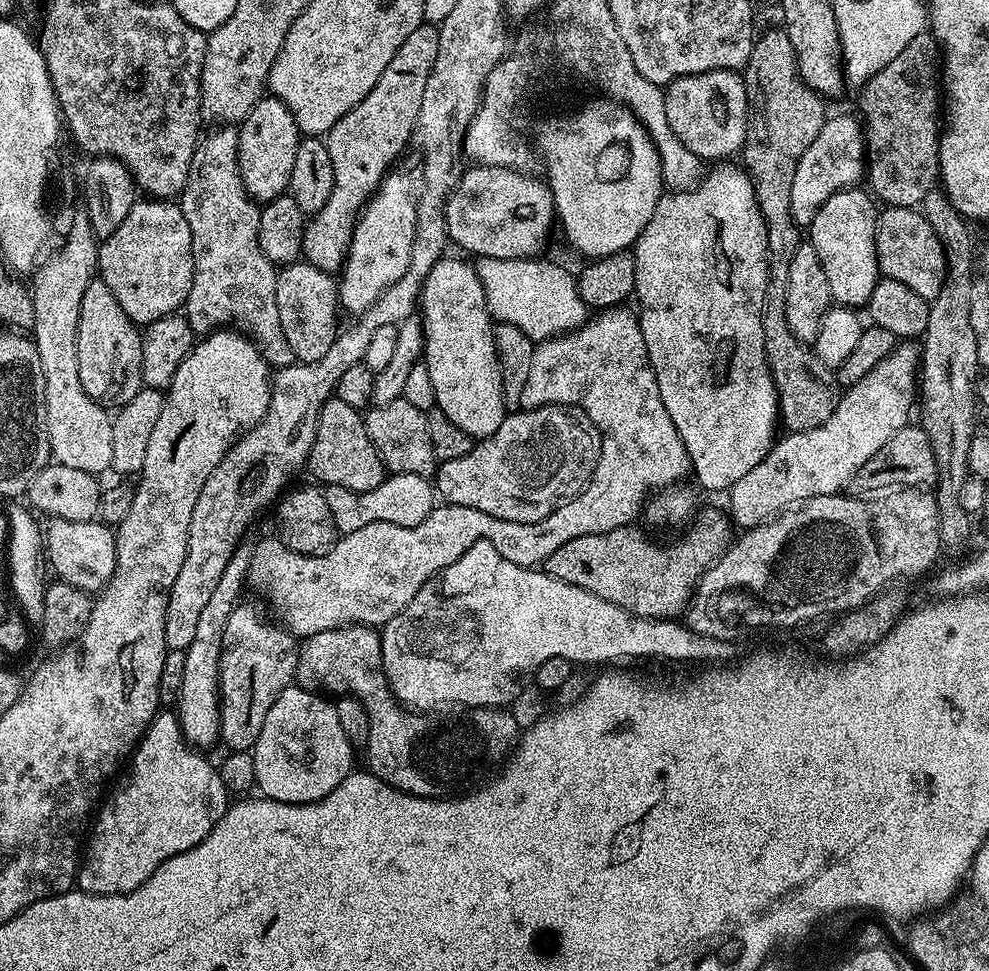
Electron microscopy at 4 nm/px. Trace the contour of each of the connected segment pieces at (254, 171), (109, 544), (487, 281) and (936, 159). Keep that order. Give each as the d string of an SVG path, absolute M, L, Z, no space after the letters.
M271 94L261 96L260 101L246 114L244 120L239 121L238 158L240 159L240 177L246 186L248 195L257 202L267 202L285 195L290 182L290 170L294 170L294 154L298 154L298 146L302 139L300 128L294 122L294 114L279 98Z
M93 518L82 522L49 519L46 524L46 560L61 581L89 593L99 593L116 573L116 533Z
M482 256L475 261L493 321L518 326L518 330L534 342L573 332L590 316L590 309L580 295L577 277L573 273L571 276L562 265L544 259L507 260Z
M925 30L922 34L918 34L918 38L914 38L914 42L910 42L910 46L906 46L906 50L902 50L902 54L898 54L898 58L894 58L891 62L886 62L886 66L882 66L882 70L878 70L878 74L874 74L868 80L868 83L863 85L861 92L864 93L860 96L860 108L864 111L862 124L866 145L866 184L870 189L871 195L881 205L889 208L919 209L926 198L926 194L929 194L932 188L937 187L940 174L940 137L942 135L942 80L938 75L938 61L941 56L942 49L936 37L932 35L931 31Z

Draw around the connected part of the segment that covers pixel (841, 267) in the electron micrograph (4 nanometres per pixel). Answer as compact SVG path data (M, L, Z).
M863 187L843 188L838 194L831 196L822 204L807 229L807 239L814 246L814 250L818 250L822 270L826 270L826 280L830 282L830 294L837 305L857 310L863 309L868 303L870 294L874 294L874 286L882 278L880 267L876 261L877 215L877 201Z

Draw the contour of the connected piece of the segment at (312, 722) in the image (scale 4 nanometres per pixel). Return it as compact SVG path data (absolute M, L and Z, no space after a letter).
M289 686L278 694L262 734L250 749L254 758L256 788L261 797L291 804L313 804L330 794L354 771L354 746L338 722L335 703L315 691Z

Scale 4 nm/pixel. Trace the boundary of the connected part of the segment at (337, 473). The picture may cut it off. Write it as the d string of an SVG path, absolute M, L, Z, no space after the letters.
M335 398L328 400L322 406L322 410L318 414L318 422L316 423L316 433L314 434L314 442L312 449L308 455L307 471L312 471L312 476L324 486L342 486L347 490L356 492L366 492L374 490L379 486L386 477L386 469L382 458L378 454L378 450L374 450L374 446L370 442L370 438L366 434L366 426L364 425L363 415L354 406L346 406L346 402Z

